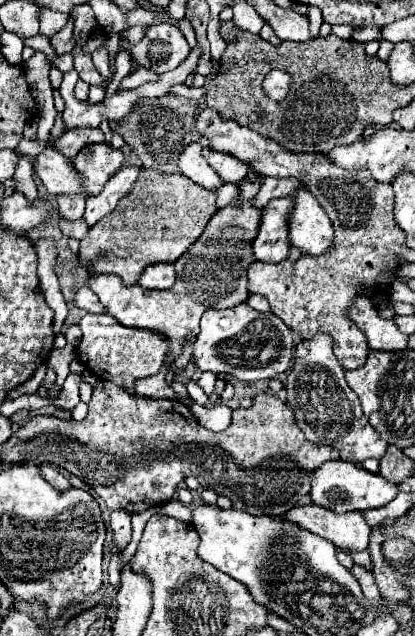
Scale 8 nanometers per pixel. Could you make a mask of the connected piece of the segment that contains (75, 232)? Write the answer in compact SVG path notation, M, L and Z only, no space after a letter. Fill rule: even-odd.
M78 219L78 221L74 221L74 223L70 223L70 221L60 221L60 229L62 229L62 233L66 235L66 237L72 237L72 239L78 239L78 241L82 241L86 235L88 235L88 225L86 225L86 221L84 219Z

